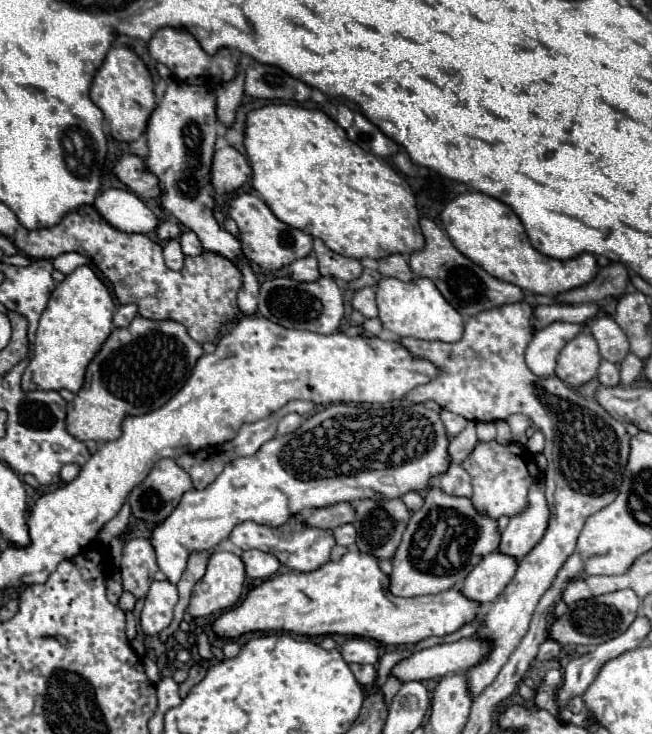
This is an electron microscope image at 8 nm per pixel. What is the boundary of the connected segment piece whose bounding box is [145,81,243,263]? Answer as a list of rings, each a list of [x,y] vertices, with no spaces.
[[[171,81],[163,99],[153,109],[147,121],[147,157],[145,169],[159,177],[161,195],[157,203],[161,209],[169,211],[183,227],[191,229],[205,251],[219,253],[233,263],[243,257],[241,241],[219,227],[213,217],[213,185],[211,185],[211,163],[215,153],[215,93],[205,87],[187,85],[181,81]]]

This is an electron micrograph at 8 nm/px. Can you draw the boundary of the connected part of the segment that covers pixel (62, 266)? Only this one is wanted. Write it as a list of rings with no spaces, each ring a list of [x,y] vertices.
[[[63,253],[63,255],[53,259],[53,267],[57,271],[61,271],[63,275],[69,275],[73,269],[77,269],[81,265],[87,265],[87,263],[89,263],[89,259],[79,255],[79,253]]]

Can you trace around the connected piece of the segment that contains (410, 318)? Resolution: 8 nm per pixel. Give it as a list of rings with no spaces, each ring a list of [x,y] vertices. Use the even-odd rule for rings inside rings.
[[[383,277],[377,283],[377,307],[379,319],[387,331],[397,337],[415,337],[425,341],[459,341],[463,335],[463,317],[457,313],[437,291],[433,281],[415,277],[409,283],[403,283],[395,277]]]

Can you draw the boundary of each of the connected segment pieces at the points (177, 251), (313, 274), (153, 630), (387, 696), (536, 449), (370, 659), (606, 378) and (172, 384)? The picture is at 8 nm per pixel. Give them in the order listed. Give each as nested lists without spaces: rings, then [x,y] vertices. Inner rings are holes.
[[[177,239],[163,243],[163,257],[165,257],[165,265],[167,265],[169,269],[179,271],[179,269],[183,267],[183,259],[185,259],[185,255],[183,255],[181,245],[179,245]]]
[[[315,253],[303,257],[303,259],[297,259],[289,265],[289,275],[295,279],[295,281],[317,281],[321,277],[319,269],[317,269],[317,257]]]
[[[153,581],[141,611],[141,629],[145,635],[159,635],[173,621],[173,609],[179,601],[177,585],[171,581]]]
[[[389,677],[389,679],[387,679],[387,683],[385,683],[385,685],[383,685],[383,689],[381,689],[385,703],[391,703],[393,695],[399,691],[399,687],[401,687],[401,681],[397,681],[395,677]]]
[[[535,431],[531,437],[529,437],[529,441],[527,441],[527,451],[529,453],[541,453],[543,451],[543,443],[545,443],[545,439],[543,439],[543,433],[541,431]]]
[[[349,639],[343,645],[341,655],[347,663],[373,663],[375,665],[379,659],[377,647],[365,639]]]
[[[603,361],[603,363],[599,365],[599,381],[601,381],[601,385],[605,385],[605,387],[615,387],[615,385],[619,385],[619,369],[617,369],[617,365],[613,365],[613,363],[609,363],[609,361]]]
[[[137,315],[129,327],[115,327],[89,363],[85,385],[67,405],[67,431],[79,441],[121,437],[121,421],[127,415],[143,415],[165,405],[187,383],[201,355],[201,345],[177,321],[151,321]]]

